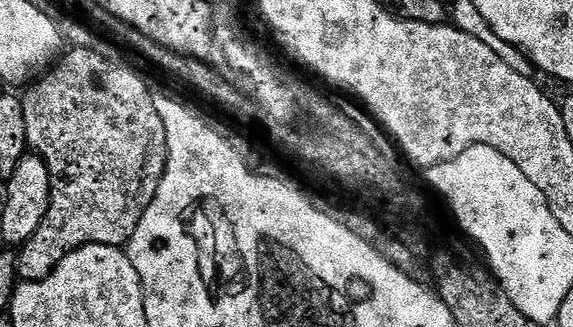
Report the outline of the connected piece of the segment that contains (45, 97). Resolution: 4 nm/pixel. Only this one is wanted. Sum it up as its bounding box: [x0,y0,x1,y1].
[16,48,168,282]

